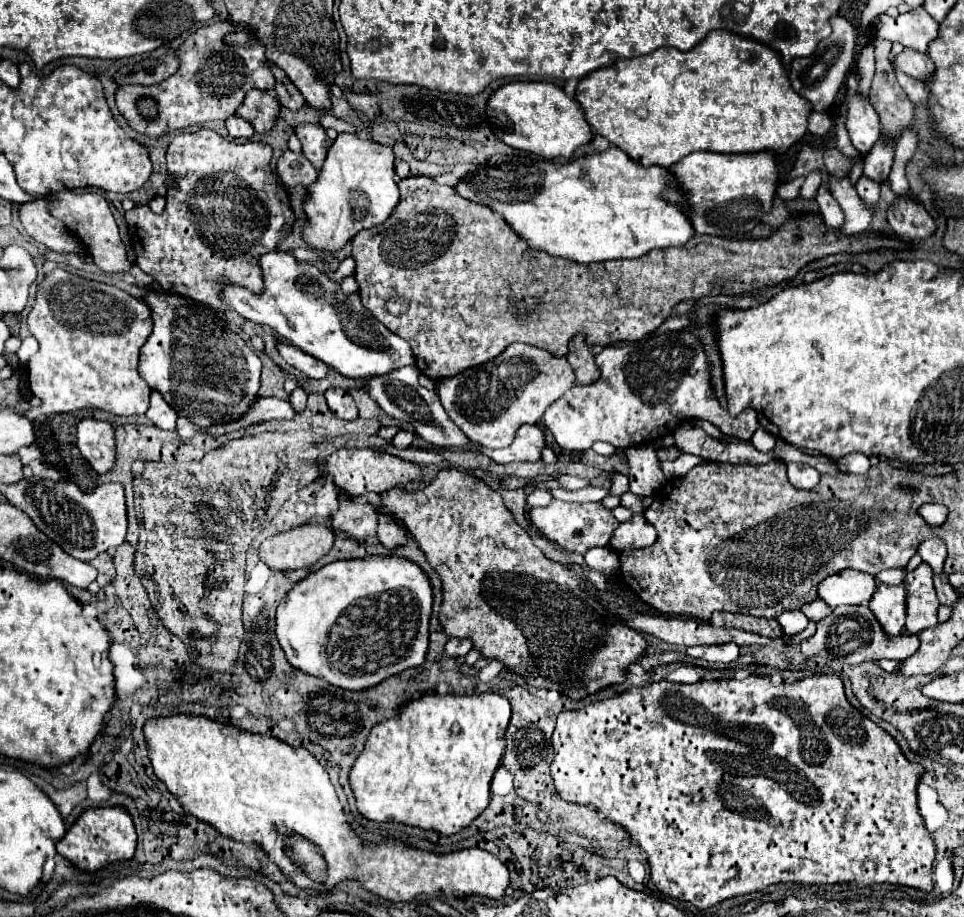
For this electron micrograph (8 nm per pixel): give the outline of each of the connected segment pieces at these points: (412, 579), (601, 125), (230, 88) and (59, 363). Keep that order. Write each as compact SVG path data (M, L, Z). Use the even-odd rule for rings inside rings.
M387 555L333 561L301 579L277 607L277 639L287 661L331 685L363 691L425 661L433 587L413 561Z
M711 31L699 45L693 47L693 51L679 51L673 47L661 47L657 51L653 51L651 55L643 55L643 57L635 57L635 59L621 59L617 61L613 67L605 67L605 69L597 69L593 73L589 73L587 77L583 77L577 85L577 95L575 99L579 101L579 105L585 111L585 119L589 121L589 125L593 127L593 131L601 137L605 137L609 143L617 145L619 149L623 149L625 153L629 153L629 157L633 157L633 161L637 161L643 167L649 165L659 165L669 169L671 165L679 163L683 157L687 157L689 153L695 151L713 151L713 153L749 153L749 151L787 151L795 141L799 141L805 131L807 131L807 117L811 113L811 105L809 101L805 101L801 95L797 95L789 83L787 71L781 63L781 57L777 55L777 51L769 49L763 43L757 43L749 37L741 37L741 35L733 35L729 31Z
M221 21L215 25L207 25L197 29L177 51L181 59L181 67L169 79L157 85L121 85L117 91L117 107L121 115L129 121L133 129L139 133L147 133L151 137L161 137L169 131L183 129L203 121L227 119L233 115L233 109L243 101L249 89L271 89L275 85L275 77L265 61L265 45L259 41L255 33L249 33L247 45L229 45L225 37L235 31L243 31L247 25L233 25L231 21ZM143 97L151 97L157 101L157 117L147 119L139 113L137 101Z
M55 269L37 289L35 305L27 317L27 325L31 335L39 341L39 353L33 355L27 363L29 389L43 401L41 407L25 413L29 419L87 407L95 407L113 415L141 415L147 411L151 389L137 373L137 361L139 349L151 335L153 323L149 307L141 299L131 297L117 287L89 281L63 269Z

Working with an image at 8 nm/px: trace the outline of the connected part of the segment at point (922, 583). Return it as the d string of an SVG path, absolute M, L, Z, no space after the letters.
M921 563L905 577L907 585L907 623L909 633L919 633L937 623L939 601L933 587L933 571Z

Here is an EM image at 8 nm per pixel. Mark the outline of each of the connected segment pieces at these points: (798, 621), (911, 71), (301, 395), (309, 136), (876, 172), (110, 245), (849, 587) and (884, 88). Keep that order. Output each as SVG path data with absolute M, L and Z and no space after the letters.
M785 611L785 613L781 613L781 617L777 617L777 621L781 623L785 635L797 635L809 623L809 619L805 617L803 611Z
M903 49L903 53L895 57L893 65L895 65L895 71L901 71L919 81L929 81L935 71L935 65L927 55L915 53L911 49Z
M297 387L297 389L291 393L289 401L291 401L291 405L293 405L297 411L303 411L303 409L305 409L305 403L307 403L307 393L305 393L301 387Z
M301 123L295 127L295 135L299 137L299 141L303 145L305 157L313 163L315 169L321 171L327 149L331 147L331 139L327 137L325 129L317 123Z
M877 141L873 149L865 155L865 169L863 175L881 183L887 179L895 155L895 141Z
M63 191L53 195L57 197L57 201L51 205L51 213L61 219L65 223L65 227L69 231L73 231L87 247L87 251L91 253L95 265L107 273L127 273L131 269L131 261L127 259L127 251L125 245L119 237L119 227L115 223L115 217L109 209L109 203L105 197L97 195L97 193L73 193L73 191Z
M843 569L819 583L819 597L831 605L865 605L875 593L877 581L869 573L855 569Z
M879 67L877 75L873 77L869 97L881 119L881 133L897 139L913 119L913 105L897 83L893 69L885 71Z

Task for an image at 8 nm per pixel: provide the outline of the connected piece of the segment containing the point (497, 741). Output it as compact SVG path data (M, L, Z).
M493 691L473 695L425 693L407 703L395 717L371 729L363 753L351 767L349 783L357 799L357 811L371 821L397 821L435 829L443 835L453 835L469 827L489 805L489 787L495 769L501 765L509 717L511 705L507 697Z

